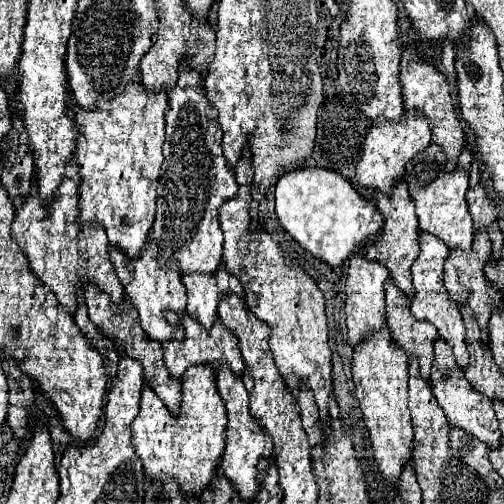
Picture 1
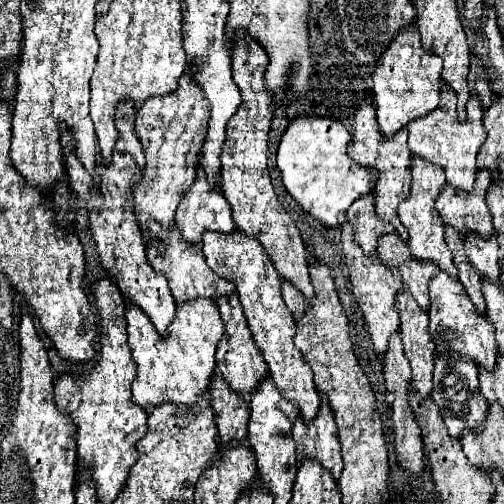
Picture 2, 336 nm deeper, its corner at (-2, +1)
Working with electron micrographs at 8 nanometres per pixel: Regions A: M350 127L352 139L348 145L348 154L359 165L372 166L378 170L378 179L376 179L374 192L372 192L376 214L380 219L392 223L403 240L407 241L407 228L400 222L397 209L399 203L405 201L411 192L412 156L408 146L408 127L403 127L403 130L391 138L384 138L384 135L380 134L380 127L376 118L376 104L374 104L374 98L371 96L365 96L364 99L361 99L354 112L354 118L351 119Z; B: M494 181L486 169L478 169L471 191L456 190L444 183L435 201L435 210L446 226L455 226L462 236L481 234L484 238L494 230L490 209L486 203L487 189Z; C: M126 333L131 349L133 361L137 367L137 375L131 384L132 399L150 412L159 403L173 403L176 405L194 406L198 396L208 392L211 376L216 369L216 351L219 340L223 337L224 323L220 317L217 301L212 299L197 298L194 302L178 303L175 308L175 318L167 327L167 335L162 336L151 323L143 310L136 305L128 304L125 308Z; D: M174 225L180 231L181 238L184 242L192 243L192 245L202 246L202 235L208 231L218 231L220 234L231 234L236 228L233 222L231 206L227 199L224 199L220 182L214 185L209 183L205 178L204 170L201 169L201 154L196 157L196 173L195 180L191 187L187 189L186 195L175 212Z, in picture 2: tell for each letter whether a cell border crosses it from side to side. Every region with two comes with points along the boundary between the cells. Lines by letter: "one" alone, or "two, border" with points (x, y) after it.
A: one
B: one
C: one
D: one

